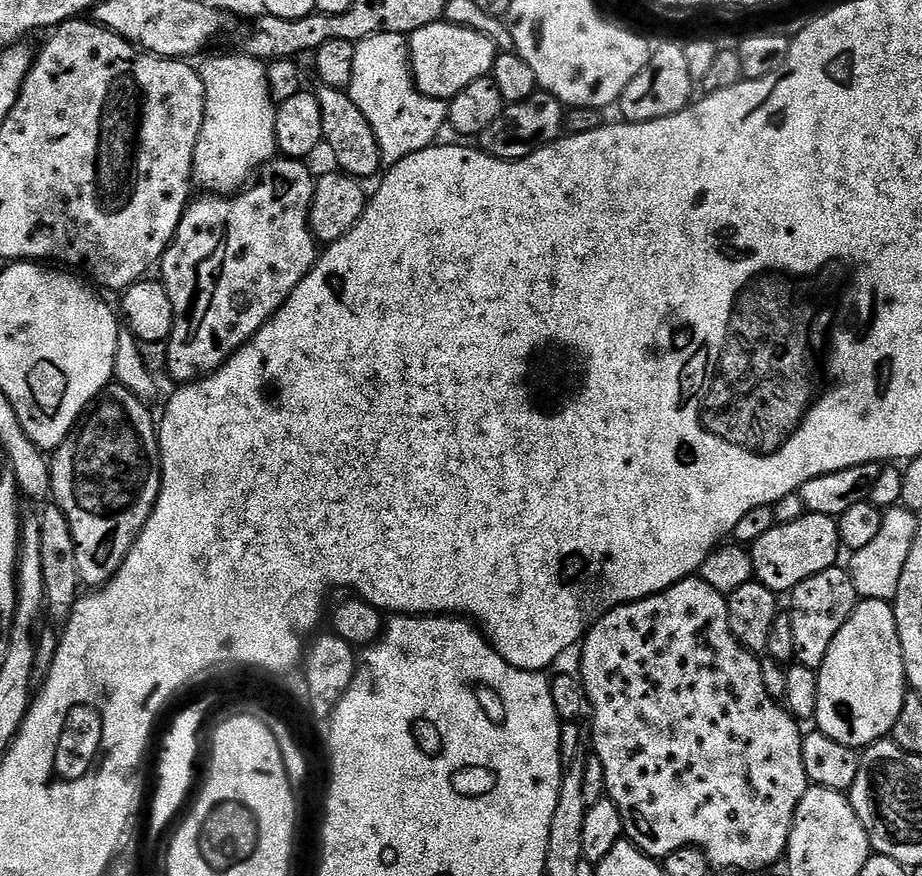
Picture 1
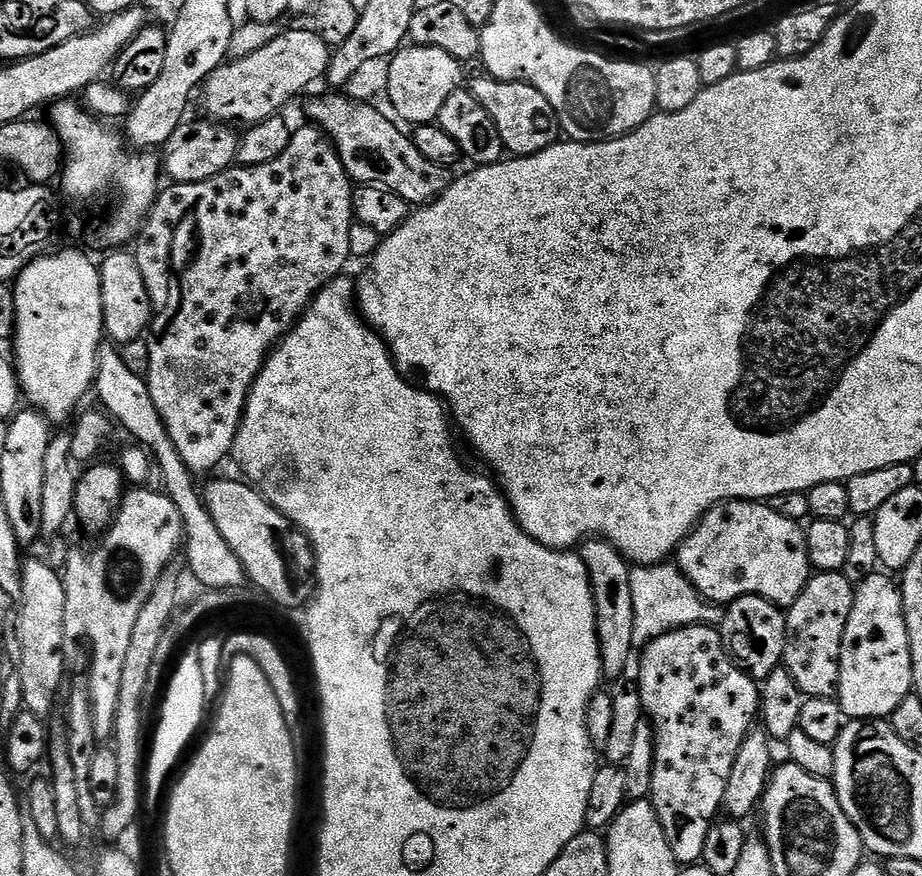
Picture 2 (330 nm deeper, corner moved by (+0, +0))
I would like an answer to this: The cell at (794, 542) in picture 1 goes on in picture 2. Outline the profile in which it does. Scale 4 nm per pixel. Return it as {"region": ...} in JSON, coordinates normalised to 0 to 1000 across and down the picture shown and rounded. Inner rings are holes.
{"region":[[[792,571],[774,576],[739,619],[735,647],[762,683],[775,691],[789,692],[803,680],[825,680],[854,696],[883,653],[872,610],[864,595],[839,587],[832,573]]]}

